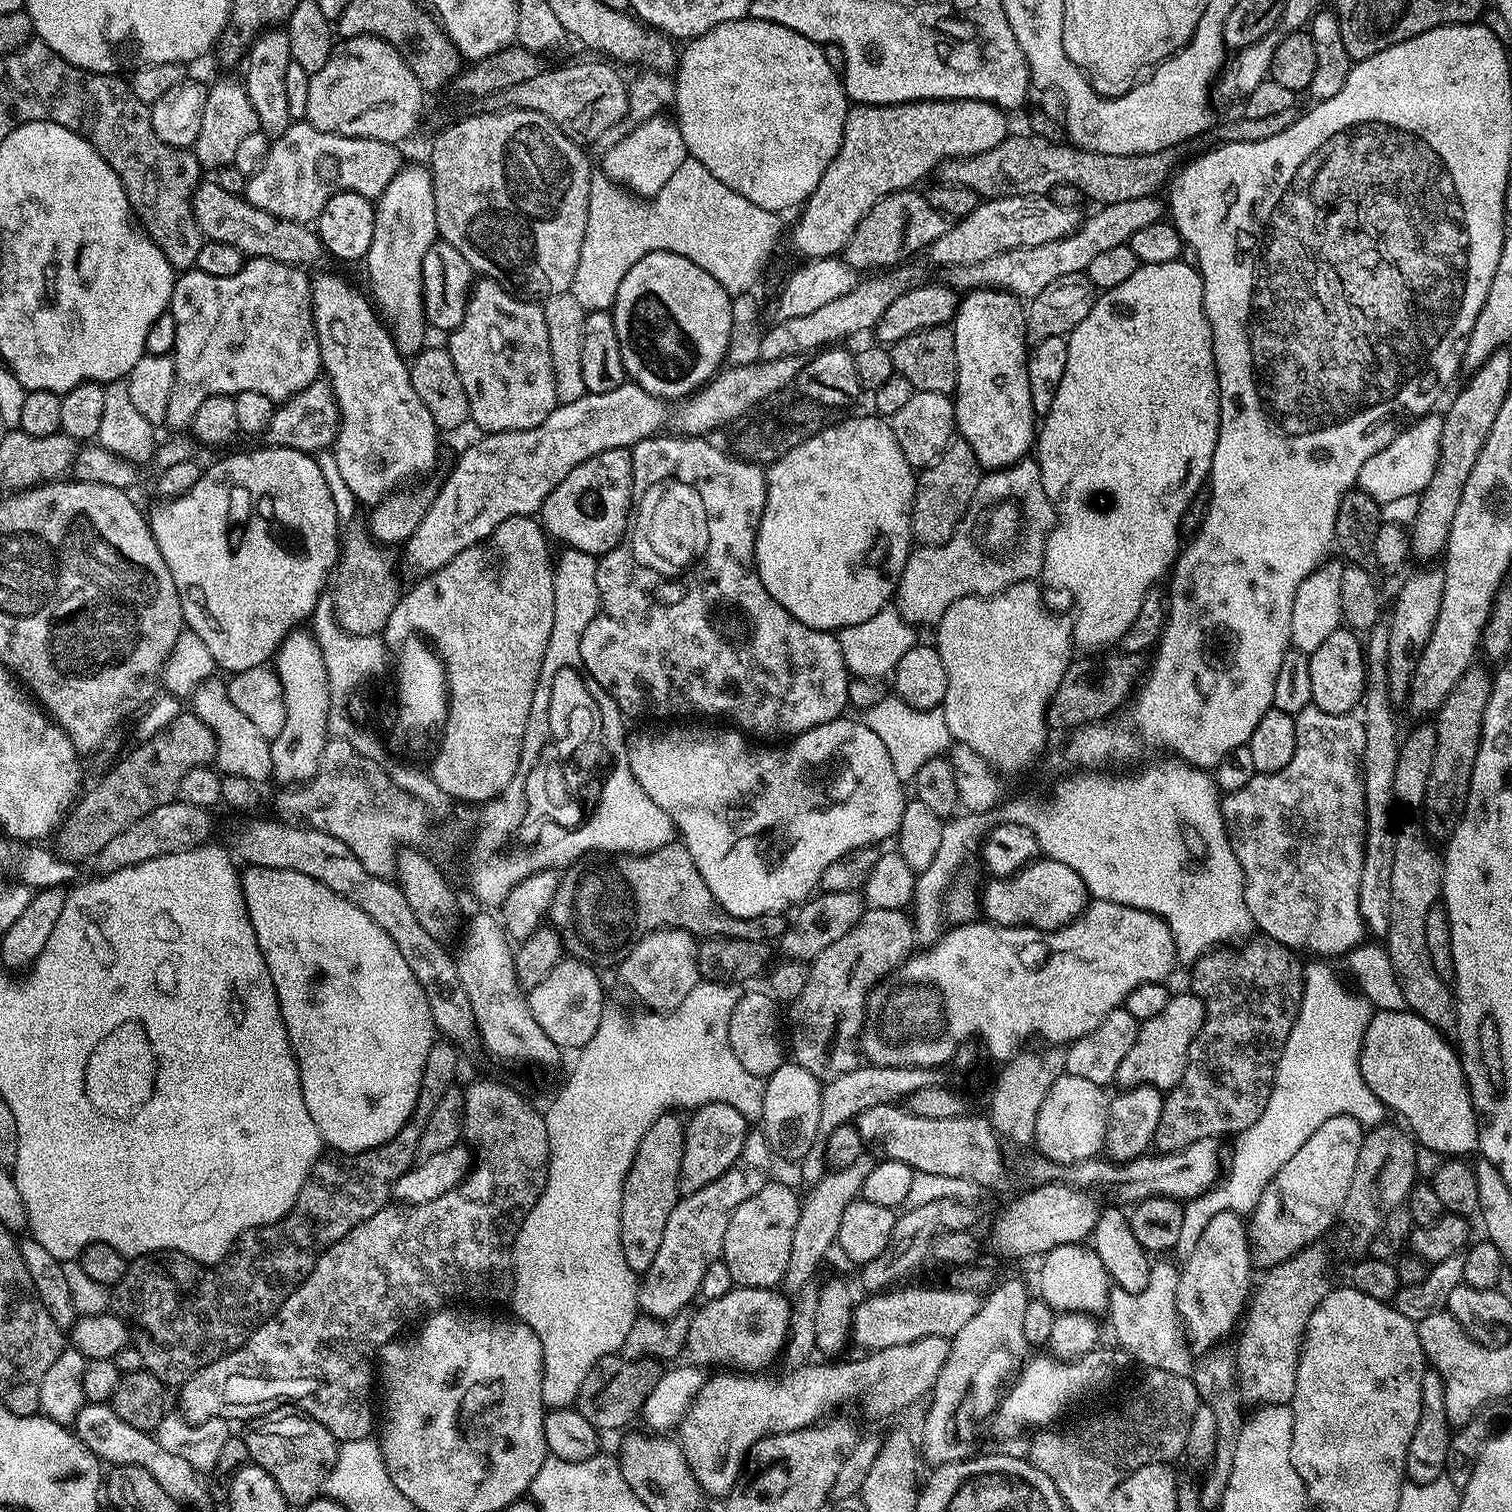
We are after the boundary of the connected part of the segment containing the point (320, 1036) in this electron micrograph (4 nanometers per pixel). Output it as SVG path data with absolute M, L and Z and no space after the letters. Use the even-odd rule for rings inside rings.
M248 866L243 869L240 888L244 892L246 910L254 926L262 958L266 958L266 966L278 994L282 1022L286 1026L288 1041L292 1044L292 1053L296 1055L302 1098L306 1098L306 1110L310 1110L310 1118L314 1118L318 1134L324 1139L325 1145L336 1152L365 1152L374 1146L382 1146L387 1140L394 1138L394 1134L398 1134L398 1130L402 1130L402 1126L406 1126L412 1116L422 1086L422 1066L426 1066L426 1054L430 1054L432 1045L438 1040L436 1023L430 1014L430 1002L426 1002L426 990L422 990L422 982L414 978L414 970L410 970L406 958L402 958L402 950L398 950L394 938L390 938L390 934L386 934L386 930L382 930L382 926L378 926L378 922L374 922L374 918L370 918L366 910L358 910L354 902L346 902L346 898L334 894L330 886L294 870Z

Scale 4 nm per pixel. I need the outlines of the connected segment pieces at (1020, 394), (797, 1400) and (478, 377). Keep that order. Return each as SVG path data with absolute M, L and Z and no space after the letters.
M978 288L967 293L968 296L959 301L956 306L956 315L952 317L950 325L954 334L954 346L958 354L958 378L956 379L956 390L954 393L954 403L956 405L956 432L959 439L964 440L974 450L978 458L981 469L995 470L997 468L1008 468L1011 464L1017 464L1018 461L1025 459L1033 451L1034 441L1038 436L1038 417L1032 411L1030 402L1030 378L1028 377L1028 350L1026 343L1026 308L1017 297L1011 292L1002 292L998 288Z
M946 1336L918 1338L918 1342L910 1342L906 1346L890 1346L869 1351L861 1360L848 1360L845 1364L809 1362L789 1371L787 1373L789 1376L784 1376L781 1380L763 1380L760 1377L763 1375L760 1374L732 1374L736 1376L705 1379L702 1390L693 1400L692 1407L684 1415L678 1429L678 1439L690 1462L690 1470L709 1497L727 1497L745 1471L748 1453L764 1436L771 1436L774 1432L793 1432L808 1428L825 1414L839 1409L836 1408L839 1404L844 1404L847 1400L856 1400L859 1396L870 1415L892 1416L915 1400L922 1399L927 1392L929 1395L935 1389L942 1366L946 1366L949 1343L949 1337Z
M477 279L472 285L462 322L447 333L446 340L450 358L454 358L454 370L458 370L462 390L466 390L471 423L476 423L481 433L530 430L546 422L548 415L558 407L550 362L550 336L546 334L546 318L539 303L514 296L493 280Z

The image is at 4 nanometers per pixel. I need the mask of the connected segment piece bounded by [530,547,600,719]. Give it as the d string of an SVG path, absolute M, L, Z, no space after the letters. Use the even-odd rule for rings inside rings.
M577 548L563 549L560 556L557 555L553 565L554 572L554 621L550 630L550 639L546 646L545 657L542 662L542 670L539 671L538 684L534 690L534 699L531 702L530 712L534 719L542 716L547 707L548 689L552 678L561 664L576 661L580 653L581 636L586 627L594 618L594 614L600 606L600 595L597 586L597 557L578 551Z

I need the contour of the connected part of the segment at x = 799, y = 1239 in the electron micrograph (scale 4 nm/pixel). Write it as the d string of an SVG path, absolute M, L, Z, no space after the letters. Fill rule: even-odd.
M861 1154L851 1160L845 1168L825 1171L823 1178L809 1187L808 1193L803 1193L798 1226L794 1226L794 1242L790 1245L790 1262L786 1266L786 1274L782 1281L785 1293L803 1293L807 1289L804 1287L807 1286L808 1279L823 1262L824 1255L834 1248L838 1225L842 1222L842 1210L846 1210L846 1206L850 1206L850 1202L860 1196L860 1187L864 1185L866 1174L870 1174L872 1169L873 1161L867 1160L866 1157L867 1155Z

